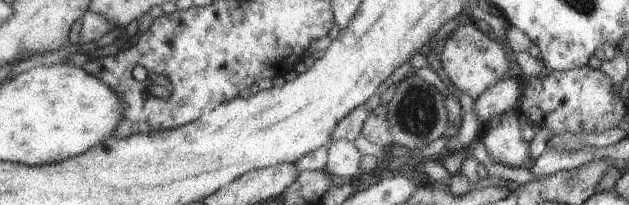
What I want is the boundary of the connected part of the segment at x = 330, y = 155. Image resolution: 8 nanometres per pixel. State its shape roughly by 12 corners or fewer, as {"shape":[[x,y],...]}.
{"shape":[[332,140],[322,170],[337,183],[359,173],[351,140]]}

